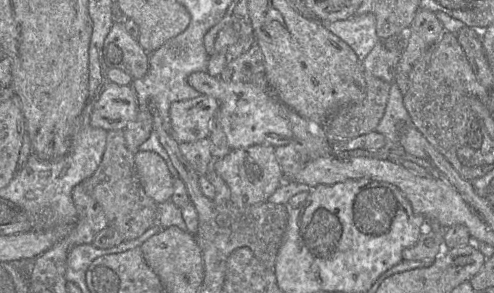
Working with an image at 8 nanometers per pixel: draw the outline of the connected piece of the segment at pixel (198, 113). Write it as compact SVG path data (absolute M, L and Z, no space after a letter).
M205 94L173 102L170 106L172 137L179 144L208 138L211 122L218 110L218 101Z

